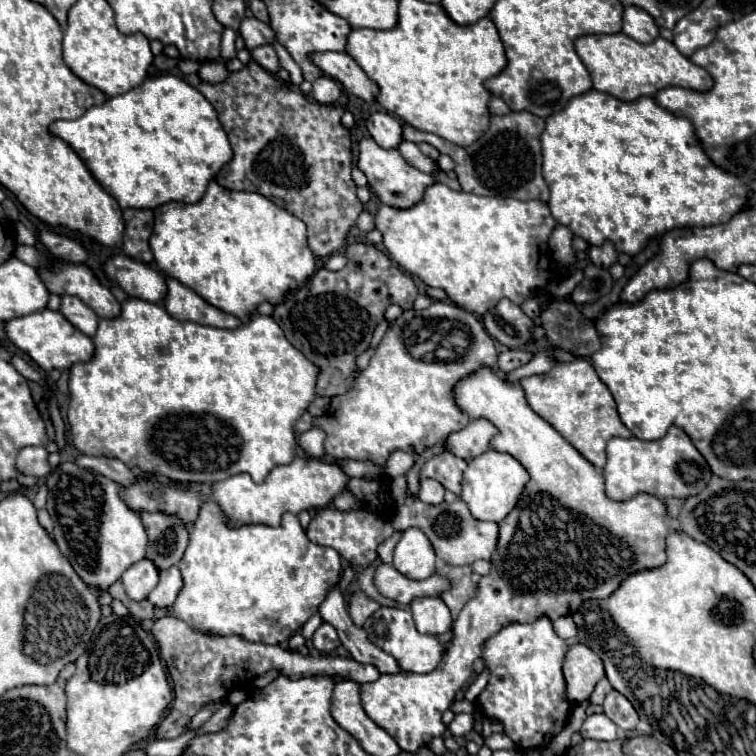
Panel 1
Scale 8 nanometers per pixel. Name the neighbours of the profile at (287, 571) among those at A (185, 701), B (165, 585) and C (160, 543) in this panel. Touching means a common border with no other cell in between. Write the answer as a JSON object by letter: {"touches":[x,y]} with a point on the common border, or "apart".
{"A":{"touches":[224,634]},"B":{"touches":[181,586]},"C":{"touches":[186,545]}}

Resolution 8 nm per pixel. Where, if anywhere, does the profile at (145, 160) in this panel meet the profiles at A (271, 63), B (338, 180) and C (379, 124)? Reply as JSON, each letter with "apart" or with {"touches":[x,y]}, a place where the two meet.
{"A":"apart","B":{"touches":[220,126]},"C":"apart"}

